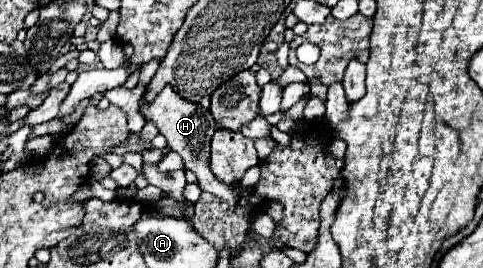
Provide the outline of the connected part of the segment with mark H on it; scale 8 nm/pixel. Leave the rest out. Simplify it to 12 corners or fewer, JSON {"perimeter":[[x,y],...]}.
{"perimeter":[[171,85],[139,111],[197,175],[199,187],[231,207],[233,185],[209,169],[217,125]]}

